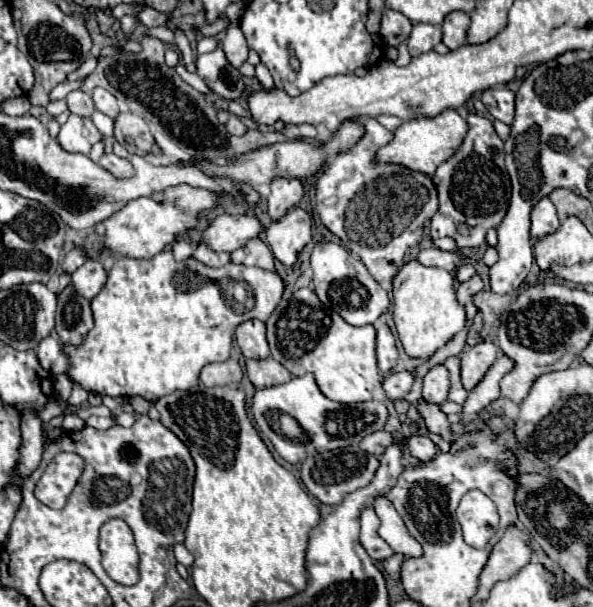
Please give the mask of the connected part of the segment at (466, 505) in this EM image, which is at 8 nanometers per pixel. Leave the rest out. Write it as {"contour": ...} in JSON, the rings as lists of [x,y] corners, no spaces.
{"contour":[[[469,490],[457,508],[457,520],[463,526],[463,538],[469,546],[481,548],[499,528],[499,516],[493,500],[483,492]]]}

